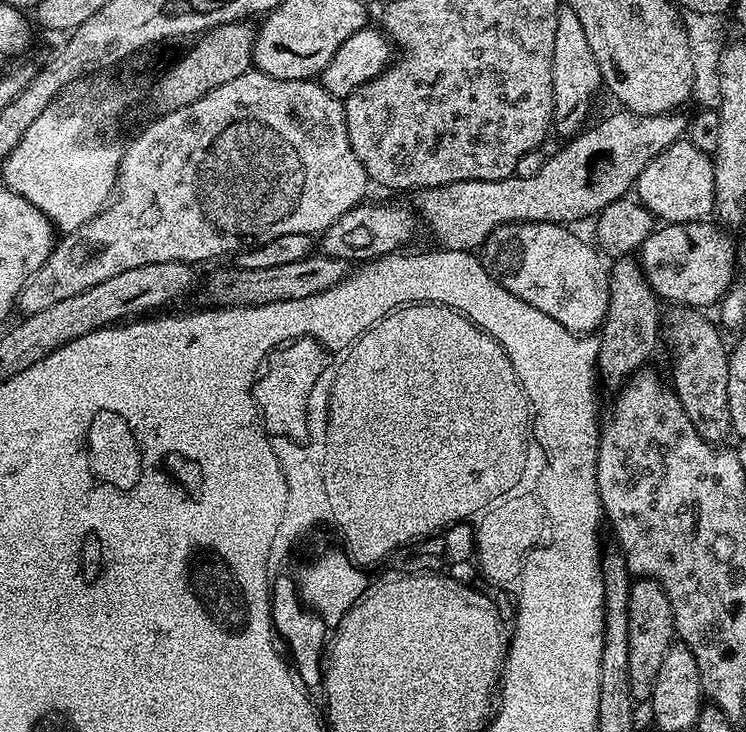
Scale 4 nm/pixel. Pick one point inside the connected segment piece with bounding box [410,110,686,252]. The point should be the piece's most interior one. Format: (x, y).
(599, 165)

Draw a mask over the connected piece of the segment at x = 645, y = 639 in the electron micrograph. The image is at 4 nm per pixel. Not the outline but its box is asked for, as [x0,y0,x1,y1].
[628,579,677,702]

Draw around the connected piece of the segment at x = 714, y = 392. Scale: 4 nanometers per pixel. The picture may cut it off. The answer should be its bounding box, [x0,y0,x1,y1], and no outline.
[666,310,730,445]

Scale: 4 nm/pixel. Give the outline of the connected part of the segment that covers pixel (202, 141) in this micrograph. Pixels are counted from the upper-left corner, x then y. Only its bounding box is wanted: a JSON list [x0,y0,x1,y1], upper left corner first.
[18,70,370,316]

